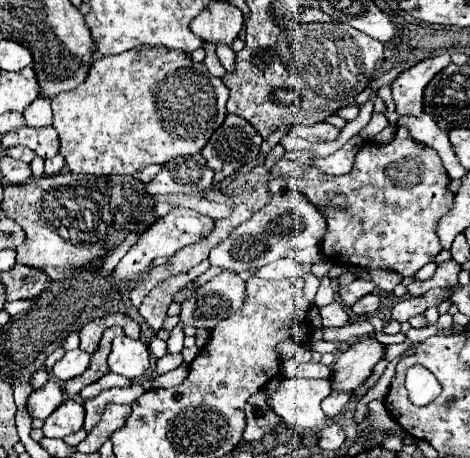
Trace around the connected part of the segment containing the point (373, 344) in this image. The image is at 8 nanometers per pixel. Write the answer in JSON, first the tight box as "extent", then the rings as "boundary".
{"extent":[330,339,384,393],"boundary":[[[376,339],[356,341],[334,363],[332,377],[330,377],[332,389],[352,393],[370,377],[374,365],[382,357],[384,357],[384,345],[378,343]]]}

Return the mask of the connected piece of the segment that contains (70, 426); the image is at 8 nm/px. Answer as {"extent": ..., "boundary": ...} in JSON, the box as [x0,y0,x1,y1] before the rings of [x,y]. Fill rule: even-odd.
{"extent":[44,399,84,437],"boundary":[[[64,399],[64,403],[44,421],[44,435],[46,437],[66,437],[76,433],[84,425],[84,407],[76,399]]]}

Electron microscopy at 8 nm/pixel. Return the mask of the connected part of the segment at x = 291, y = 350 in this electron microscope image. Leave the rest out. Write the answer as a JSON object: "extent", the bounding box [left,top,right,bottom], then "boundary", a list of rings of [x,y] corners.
{"extent":[280,341,302,361],"boundary":[[[286,341],[284,345],[280,345],[280,355],[282,355],[282,359],[284,359],[284,361],[286,361],[286,359],[296,357],[300,351],[302,351],[302,347],[300,347],[300,345],[296,345],[296,341]]]}

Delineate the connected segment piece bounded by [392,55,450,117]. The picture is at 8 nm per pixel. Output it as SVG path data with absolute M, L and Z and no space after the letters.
M438 55L420 61L418 65L406 69L392 83L392 97L396 101L396 111L400 115L420 117L424 113L424 91L432 77L450 65L450 55Z

